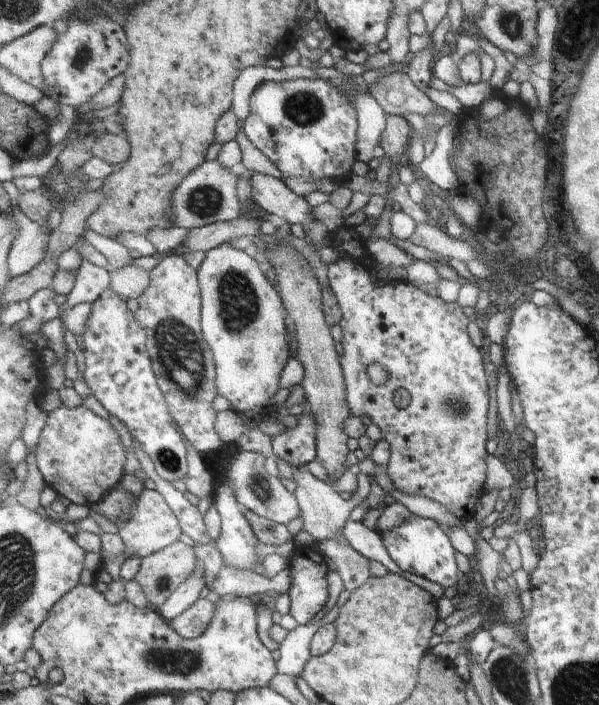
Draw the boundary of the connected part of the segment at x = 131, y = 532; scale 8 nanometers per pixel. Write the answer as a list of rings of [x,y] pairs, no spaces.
[[[156,489],[145,490],[136,516],[128,524],[125,524],[119,532],[128,544],[128,550],[126,550],[128,558],[134,558],[134,556],[147,558],[156,552],[161,552],[168,546],[179,542],[182,533],[183,529],[178,516],[174,514],[174,510],[166,502],[166,498]]]

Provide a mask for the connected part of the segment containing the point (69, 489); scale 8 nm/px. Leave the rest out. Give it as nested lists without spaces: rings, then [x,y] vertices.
[[[84,404],[77,408],[62,405],[51,412],[41,432],[36,455],[47,483],[72,503],[91,507],[102,503],[124,481],[128,466],[128,446],[118,430]]]

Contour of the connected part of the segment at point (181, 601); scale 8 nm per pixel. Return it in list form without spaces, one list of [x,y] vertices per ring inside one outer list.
[[[201,562],[199,568],[196,568],[196,574],[170,596],[164,607],[156,609],[170,623],[195,606],[202,599],[202,592],[206,587],[206,568]]]

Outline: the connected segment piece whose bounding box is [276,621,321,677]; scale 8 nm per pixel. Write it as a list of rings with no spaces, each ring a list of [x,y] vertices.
[[[321,622],[300,625],[296,630],[291,630],[290,636],[281,642],[280,660],[276,663],[278,672],[289,676],[299,676],[304,672],[306,664],[313,658],[312,641],[320,628]]]

